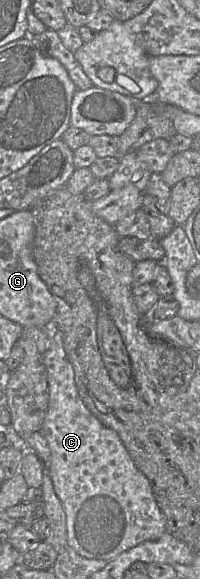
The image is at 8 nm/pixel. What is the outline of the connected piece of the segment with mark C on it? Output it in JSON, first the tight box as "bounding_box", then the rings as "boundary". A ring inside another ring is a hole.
{"bounding_box":[41,329,166,561],"boundary":[[[52,329],[48,336],[48,348],[42,357],[43,363],[47,371],[47,380],[49,387],[48,408],[44,421],[41,427],[41,432],[45,437],[48,447],[50,449],[50,461],[47,465],[50,478],[53,482],[54,490],[59,500],[61,501],[65,515],[67,527],[67,546],[73,548],[80,556],[88,559],[99,559],[110,561],[120,555],[122,552],[129,550],[145,541],[157,540],[166,532],[165,517],[160,511],[157,502],[153,496],[151,484],[146,476],[141,473],[135,466],[128,451],[126,450],[123,442],[117,432],[104,426],[84,405],[81,400],[75,384],[75,374],[73,365],[68,360],[66,351],[64,349],[64,342],[62,333],[57,329]]]}

